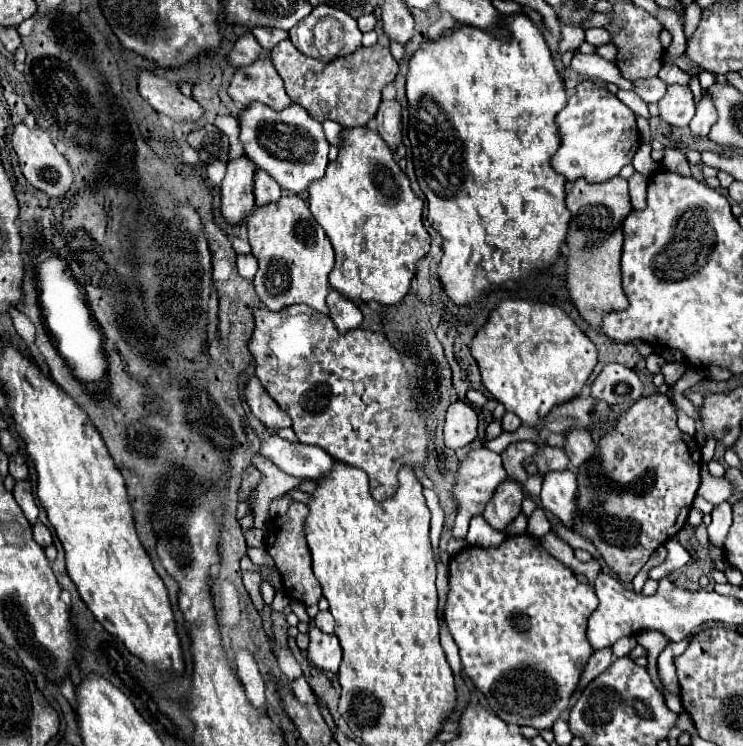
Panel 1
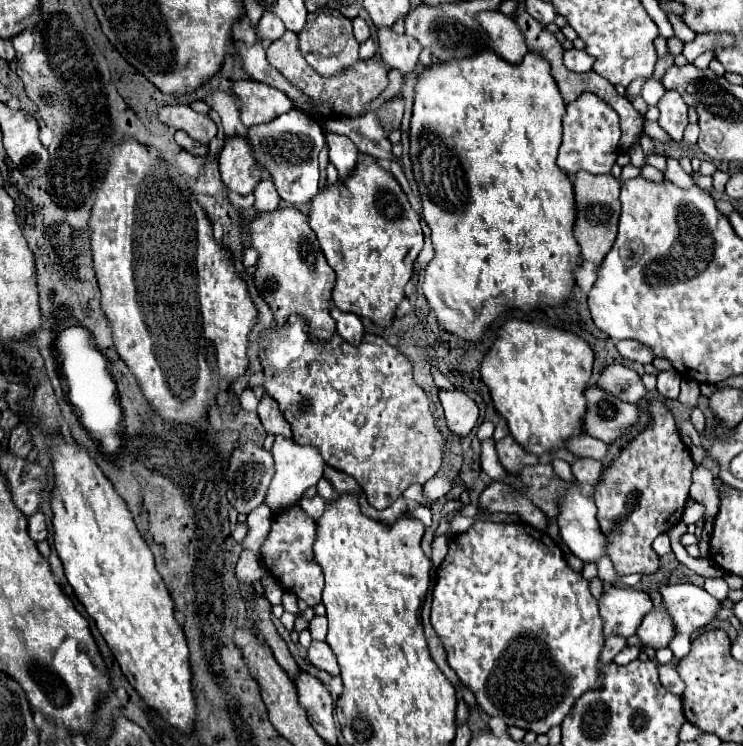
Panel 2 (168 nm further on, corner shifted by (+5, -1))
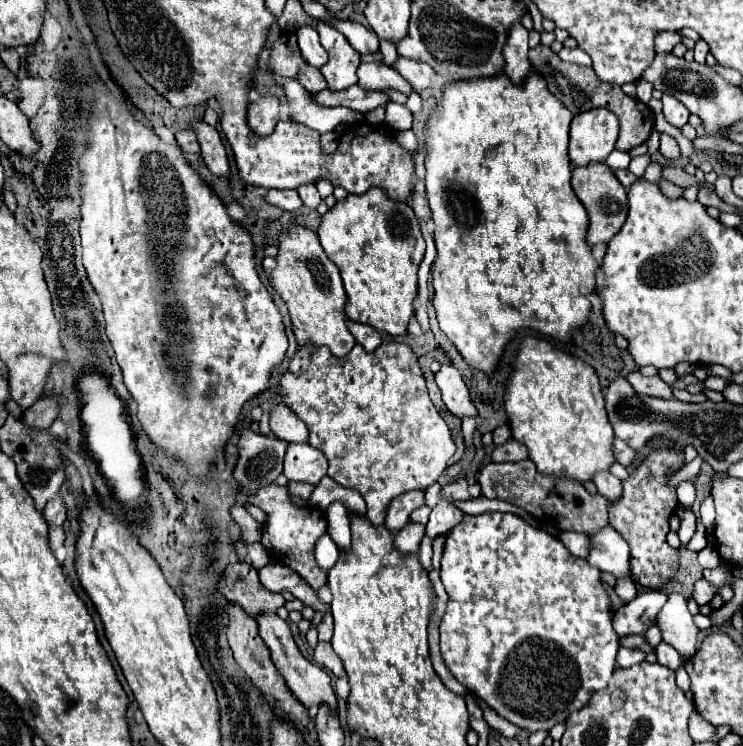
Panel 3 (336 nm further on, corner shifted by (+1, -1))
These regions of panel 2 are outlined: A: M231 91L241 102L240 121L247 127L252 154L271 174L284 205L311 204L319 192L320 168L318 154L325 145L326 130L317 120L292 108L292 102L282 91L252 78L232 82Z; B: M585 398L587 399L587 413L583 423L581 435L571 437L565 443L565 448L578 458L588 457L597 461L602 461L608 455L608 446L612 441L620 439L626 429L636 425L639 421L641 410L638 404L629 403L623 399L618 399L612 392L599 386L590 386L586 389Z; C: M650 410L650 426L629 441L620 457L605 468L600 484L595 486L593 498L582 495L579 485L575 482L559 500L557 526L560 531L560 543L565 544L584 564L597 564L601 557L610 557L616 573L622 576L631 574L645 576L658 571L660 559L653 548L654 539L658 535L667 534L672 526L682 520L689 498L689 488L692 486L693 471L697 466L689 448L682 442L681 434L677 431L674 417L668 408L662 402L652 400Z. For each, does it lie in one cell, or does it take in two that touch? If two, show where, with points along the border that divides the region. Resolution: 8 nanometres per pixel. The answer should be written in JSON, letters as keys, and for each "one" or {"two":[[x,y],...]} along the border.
{"A":{"two":[[292,108],[289,108],[268,122],[255,124],[247,128]]},"B":{"two":[[582,433],[590,434],[608,443]]},"C":{"two":[[593,498],[600,530],[607,538],[605,548],[607,555]]}}

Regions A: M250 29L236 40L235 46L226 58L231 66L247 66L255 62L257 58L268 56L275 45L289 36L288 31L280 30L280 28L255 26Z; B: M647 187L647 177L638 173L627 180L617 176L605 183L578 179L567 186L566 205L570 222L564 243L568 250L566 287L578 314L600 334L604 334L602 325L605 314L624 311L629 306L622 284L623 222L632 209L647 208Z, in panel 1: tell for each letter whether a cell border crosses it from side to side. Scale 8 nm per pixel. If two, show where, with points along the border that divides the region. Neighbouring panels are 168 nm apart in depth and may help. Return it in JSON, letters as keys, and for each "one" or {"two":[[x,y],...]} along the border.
{"A":{"two":[[249,31],[257,42],[267,53]]},"B":{"two":[[627,180],[629,201],[632,208]]}}

